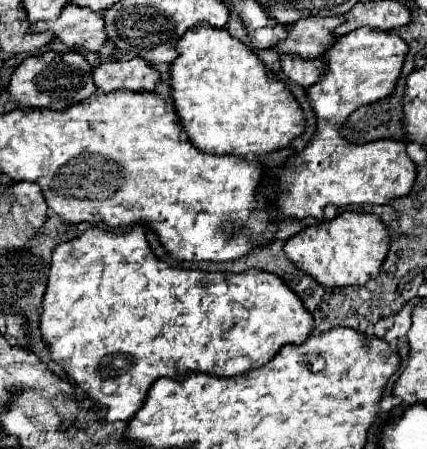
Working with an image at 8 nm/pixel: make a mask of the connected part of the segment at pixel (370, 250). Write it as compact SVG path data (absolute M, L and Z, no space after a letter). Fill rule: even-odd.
M344 211L330 221L320 221L292 235L284 243L284 253L296 265L296 269L310 275L316 283L324 287L346 287L364 285L368 279L374 279L388 253L388 247L390 239L386 227L376 215Z

